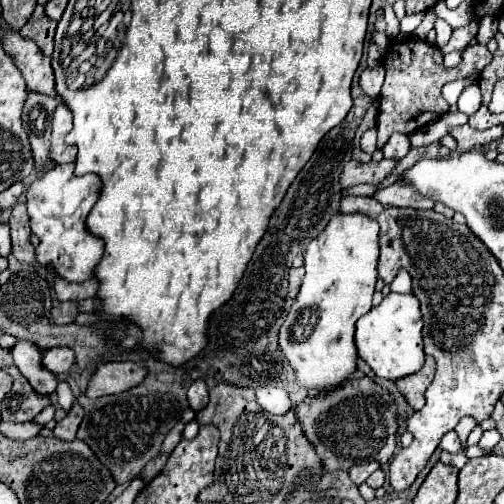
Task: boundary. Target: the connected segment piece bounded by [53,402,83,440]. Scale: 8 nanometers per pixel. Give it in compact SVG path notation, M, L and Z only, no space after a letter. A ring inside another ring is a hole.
M75 402L75 404L71 406L71 410L67 412L67 416L65 416L61 422L57 422L57 426L55 426L55 430L53 430L55 438L75 440L75 434L77 434L77 428L79 428L81 420L83 420L83 408L81 408L79 402Z

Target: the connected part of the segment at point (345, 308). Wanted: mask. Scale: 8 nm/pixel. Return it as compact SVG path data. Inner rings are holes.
M335 214L327 228L311 240L305 252L305 278L301 290L287 314L287 320L279 332L279 346L293 368L295 382L309 394L329 394L337 390L353 372L357 372L357 348L355 348L355 322L371 310L371 296L377 282L377 258L379 258L379 226L361 214Z

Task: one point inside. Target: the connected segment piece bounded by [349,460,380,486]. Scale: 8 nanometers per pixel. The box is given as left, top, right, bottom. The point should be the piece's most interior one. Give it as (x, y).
(359, 473)

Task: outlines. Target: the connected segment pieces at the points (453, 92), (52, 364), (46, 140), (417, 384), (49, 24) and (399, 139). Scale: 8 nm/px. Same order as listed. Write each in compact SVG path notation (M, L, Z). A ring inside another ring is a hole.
M479 73L472 74L467 78L456 80L443 86L442 94L448 104L450 106L456 105L461 92L473 82L477 82L479 76Z
M55 346L43 352L43 364L53 374L67 374L73 366L73 360L75 360L75 352L69 350L67 346Z
M29 92L29 98L23 106L23 128L29 134L37 168L53 166L53 160L49 160L49 144L51 144L51 118L55 106L57 102L53 96L37 92Z
M425 356L425 364L419 372L415 372L413 376L403 376L401 380L395 382L415 410L421 410L425 406L425 390L431 384L433 374L435 374L435 360L431 356Z
M37 4L33 16L27 20L25 28L19 30L19 34L25 36L25 38L29 38L29 40L33 40L41 48L43 56L51 56L53 54L55 28L57 28L57 22L53 22L51 18L47 18L45 12L43 12L43 6Z
M393 134L393 136L389 136L389 140L387 140L387 144L383 146L383 156L385 158L391 158L391 160L399 160L401 156L405 156L407 154L407 150L409 150L409 138L405 136L405 134Z

